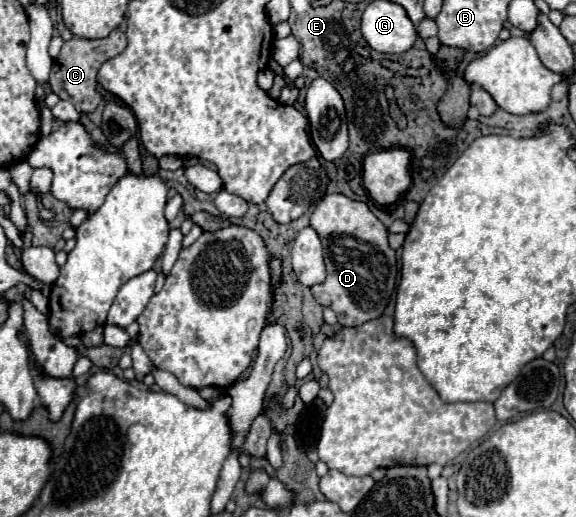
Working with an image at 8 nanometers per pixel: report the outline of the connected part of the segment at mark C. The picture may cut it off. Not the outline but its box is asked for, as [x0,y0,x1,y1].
[50,29,126,113]

